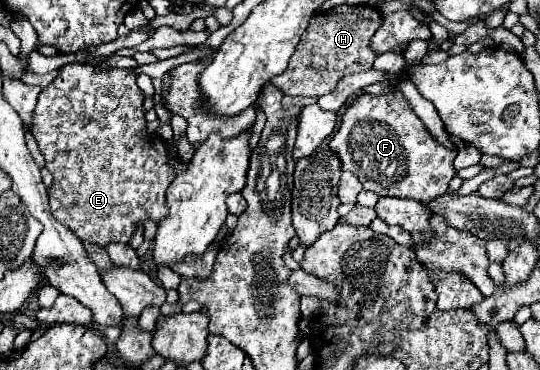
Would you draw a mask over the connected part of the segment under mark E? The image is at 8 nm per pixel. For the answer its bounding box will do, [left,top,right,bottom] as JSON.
[31,63,177,247]

